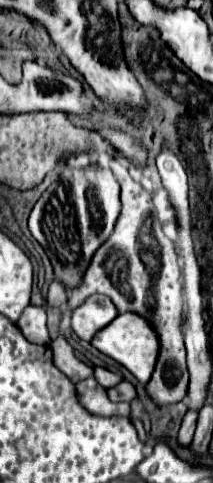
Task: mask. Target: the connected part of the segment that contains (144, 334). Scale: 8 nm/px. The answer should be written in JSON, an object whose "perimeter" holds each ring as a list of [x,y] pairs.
{"perimeter":[[[122,313],[118,315],[110,325],[106,325],[100,333],[96,333],[96,337],[92,339],[92,345],[102,351],[104,355],[116,359],[118,363],[122,363],[140,383],[148,383],[158,353],[160,353],[160,339],[158,333],[154,331],[154,327],[150,325],[150,321],[146,321],[142,315],[138,313]]]}

